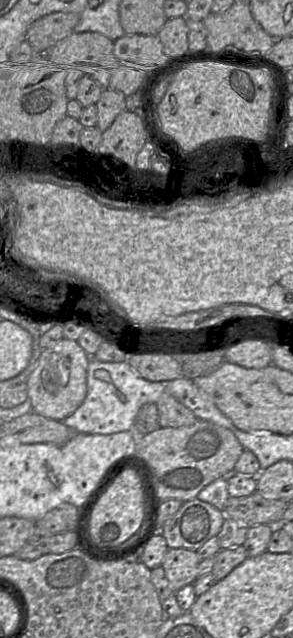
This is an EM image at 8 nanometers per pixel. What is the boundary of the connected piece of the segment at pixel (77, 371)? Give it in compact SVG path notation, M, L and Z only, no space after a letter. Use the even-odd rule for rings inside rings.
M62 338L50 342L29 376L27 391L32 411L46 418L63 420L84 401L87 394L89 356L77 341Z

